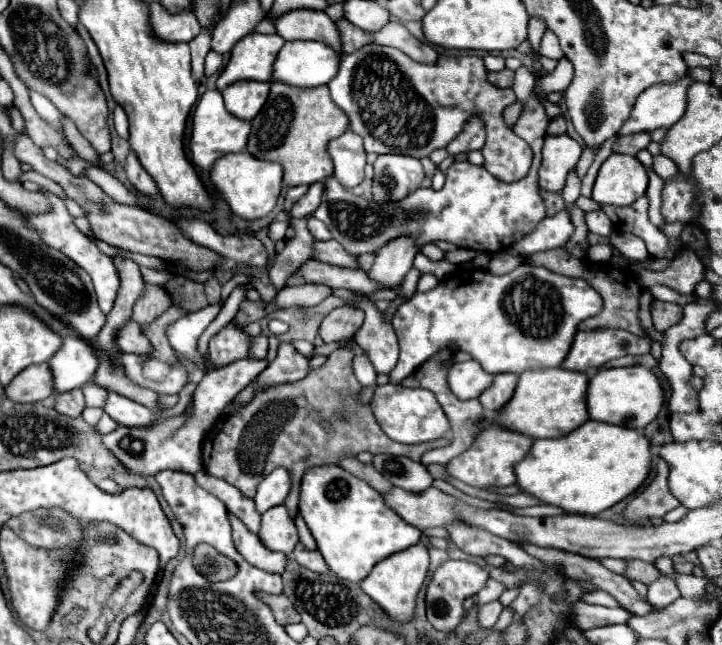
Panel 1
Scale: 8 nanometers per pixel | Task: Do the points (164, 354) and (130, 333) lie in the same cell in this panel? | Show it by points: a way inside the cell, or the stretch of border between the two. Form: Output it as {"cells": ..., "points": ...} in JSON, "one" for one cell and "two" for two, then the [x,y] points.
{"cells":"two","points":[[120,353],[132,353],[132,355],[153,354],[153,349],[150,340],[142,333],[142,328],[140,327],[140,325]]}

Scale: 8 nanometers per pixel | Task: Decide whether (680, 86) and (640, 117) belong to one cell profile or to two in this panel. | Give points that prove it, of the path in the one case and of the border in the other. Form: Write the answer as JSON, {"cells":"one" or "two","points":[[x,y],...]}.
{"cells":"one","points":[[660,101]]}

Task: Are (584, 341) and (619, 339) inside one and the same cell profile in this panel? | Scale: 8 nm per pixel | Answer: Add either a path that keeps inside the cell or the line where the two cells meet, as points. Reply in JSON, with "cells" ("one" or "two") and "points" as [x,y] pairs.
{"cells":"one","points":[[602,345]]}

